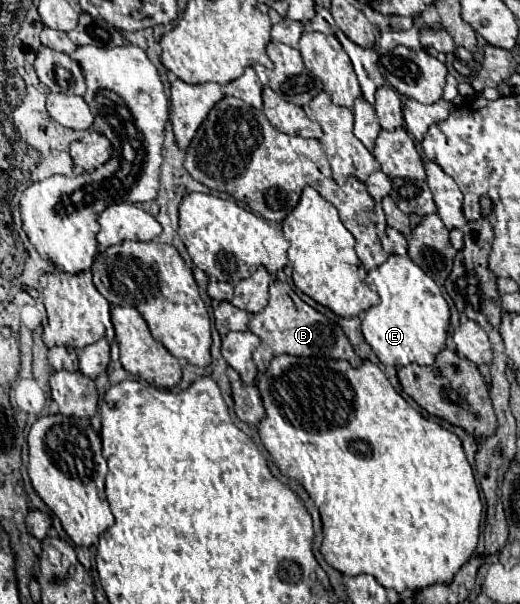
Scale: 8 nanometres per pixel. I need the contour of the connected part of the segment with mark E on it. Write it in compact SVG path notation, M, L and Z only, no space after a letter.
M388 256L384 264L368 272L368 286L378 292L380 304L374 308L368 308L362 320L362 332L366 342L372 346L376 356L384 366L406 366L408 362L416 364L432 364L436 354L444 350L446 338L448 338L448 326L450 326L450 310L448 304L436 286L436 282L420 268L416 266L408 256Z

